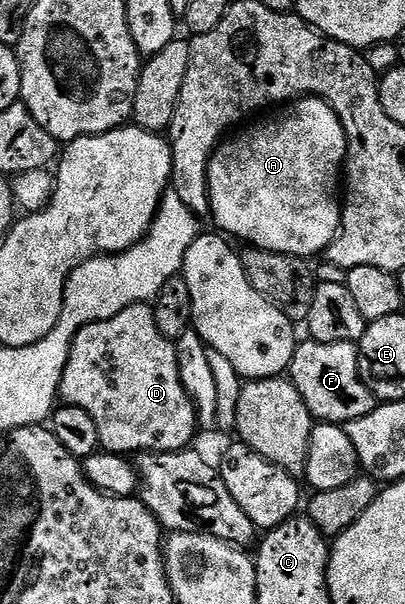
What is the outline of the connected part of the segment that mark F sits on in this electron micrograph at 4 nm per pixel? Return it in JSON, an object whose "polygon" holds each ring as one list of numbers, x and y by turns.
{"polygon":[[305,338,298,343,289,364,288,379,293,381,295,390,307,402,307,410,314,421,323,424,350,424,355,418,372,414,379,401,373,391,363,382,357,361,358,345,347,342,319,342]]}

